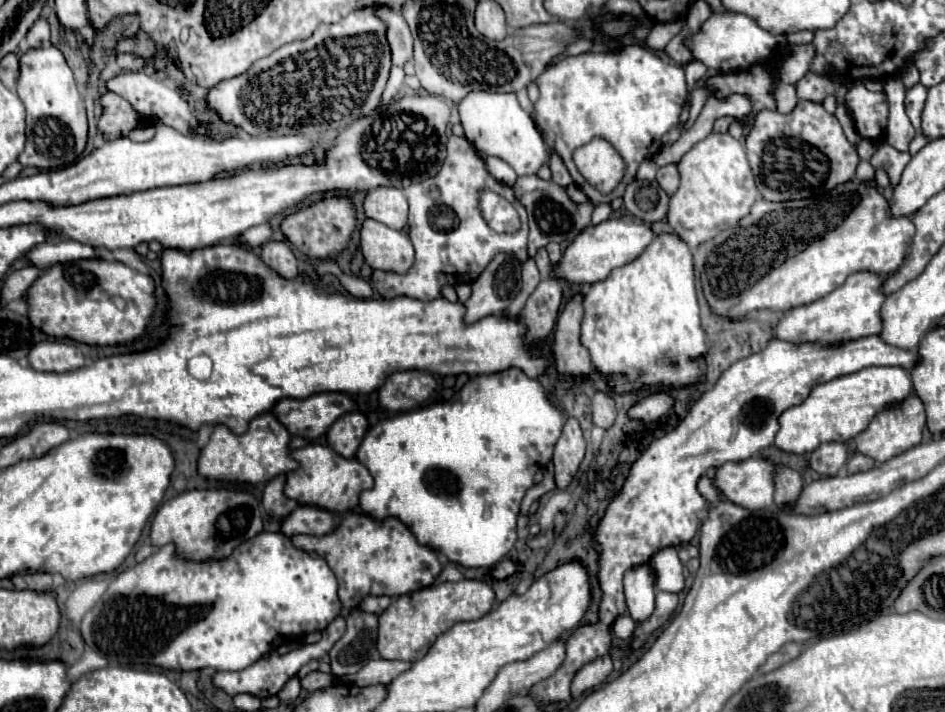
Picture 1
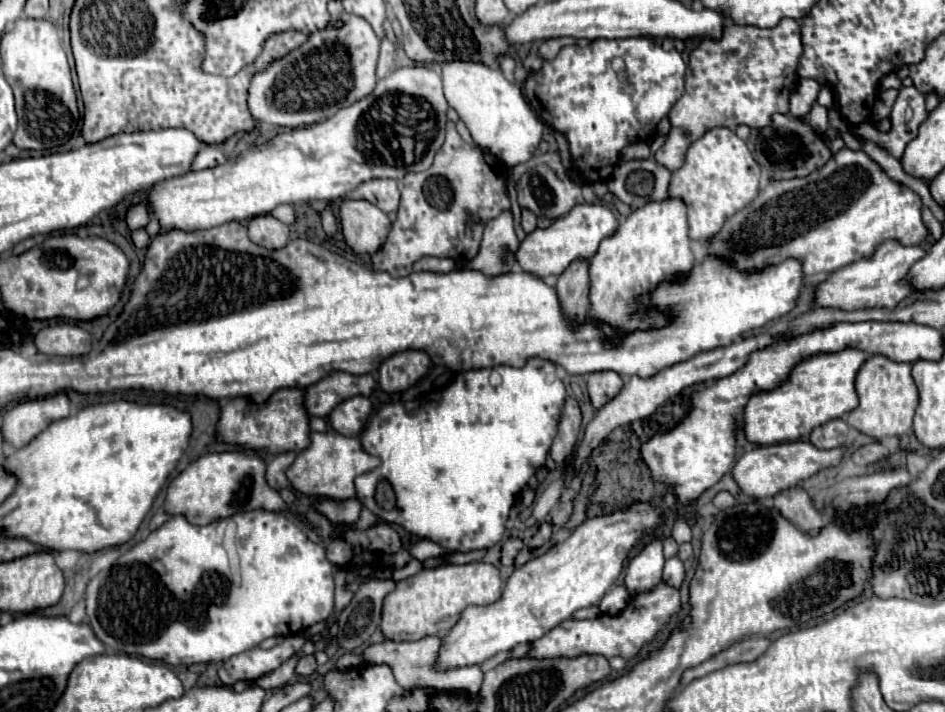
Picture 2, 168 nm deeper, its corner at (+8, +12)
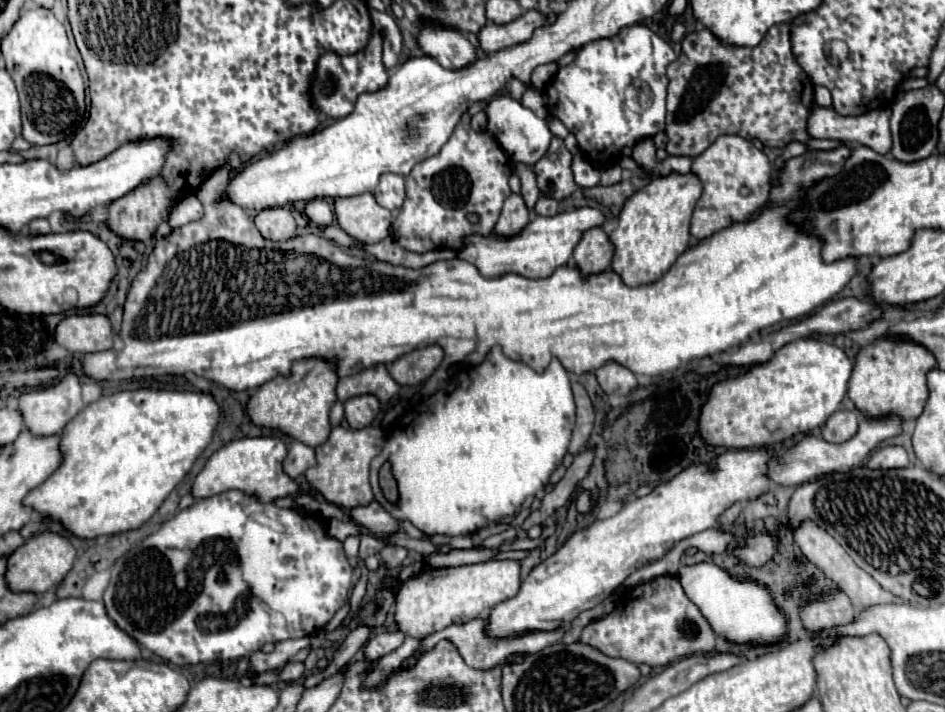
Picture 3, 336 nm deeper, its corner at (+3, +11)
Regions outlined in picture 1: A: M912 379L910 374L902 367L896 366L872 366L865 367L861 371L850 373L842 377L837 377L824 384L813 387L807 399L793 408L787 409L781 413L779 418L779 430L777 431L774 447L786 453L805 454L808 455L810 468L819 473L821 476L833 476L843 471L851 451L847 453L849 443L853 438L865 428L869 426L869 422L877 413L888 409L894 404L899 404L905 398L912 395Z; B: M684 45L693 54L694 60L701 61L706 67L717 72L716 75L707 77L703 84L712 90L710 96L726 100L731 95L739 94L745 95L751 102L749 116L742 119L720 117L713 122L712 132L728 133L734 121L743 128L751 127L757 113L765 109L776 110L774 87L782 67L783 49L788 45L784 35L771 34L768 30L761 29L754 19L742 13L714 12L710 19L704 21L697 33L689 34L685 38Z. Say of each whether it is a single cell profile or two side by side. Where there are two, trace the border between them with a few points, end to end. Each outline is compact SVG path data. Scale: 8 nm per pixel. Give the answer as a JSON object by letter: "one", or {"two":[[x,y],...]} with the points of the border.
{"A":{"two":[[848,443],[839,440],[828,440],[819,444],[808,455]]},"B":{"two":[[782,49],[746,68],[717,72]]}}

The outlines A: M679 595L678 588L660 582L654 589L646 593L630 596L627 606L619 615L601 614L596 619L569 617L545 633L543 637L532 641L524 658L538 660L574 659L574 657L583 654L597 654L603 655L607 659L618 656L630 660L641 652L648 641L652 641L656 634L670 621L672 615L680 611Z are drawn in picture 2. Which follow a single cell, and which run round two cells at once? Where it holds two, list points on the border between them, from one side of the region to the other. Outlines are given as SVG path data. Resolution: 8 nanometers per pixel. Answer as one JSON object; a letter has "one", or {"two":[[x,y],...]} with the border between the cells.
{"A":"one"}

